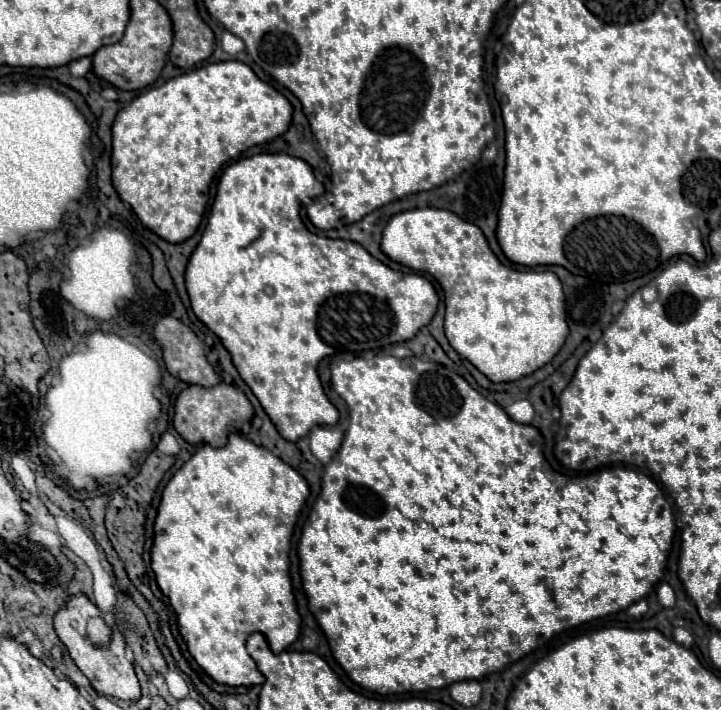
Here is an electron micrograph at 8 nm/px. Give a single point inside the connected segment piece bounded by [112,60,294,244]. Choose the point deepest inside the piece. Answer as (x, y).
(167, 147)

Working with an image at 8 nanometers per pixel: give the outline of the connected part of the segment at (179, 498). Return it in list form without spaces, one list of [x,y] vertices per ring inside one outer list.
[[[230,434],[224,448],[200,446],[164,488],[154,522],[152,570],[160,590],[178,612],[178,626],[190,654],[218,684],[256,686],[264,682],[264,676],[246,650],[250,634],[262,632],[276,654],[298,638],[302,618],[290,580],[290,538],[308,496],[310,486],[300,472],[268,448],[240,434]]]

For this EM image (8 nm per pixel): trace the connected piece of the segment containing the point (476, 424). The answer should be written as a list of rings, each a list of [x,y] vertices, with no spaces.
[[[368,350],[352,360],[339,360],[330,372],[332,388],[350,408],[350,426],[338,454],[324,468],[322,492],[302,528],[298,556],[310,610],[324,630],[334,658],[362,688],[380,694],[404,694],[444,688],[462,680],[480,680],[544,646],[558,632],[620,612],[658,586],[676,526],[670,502],[650,476],[628,468],[602,468],[582,476],[556,472],[544,458],[544,436],[536,426],[514,422],[498,404],[476,392],[462,376],[432,360],[420,360],[416,356],[394,358]]]

